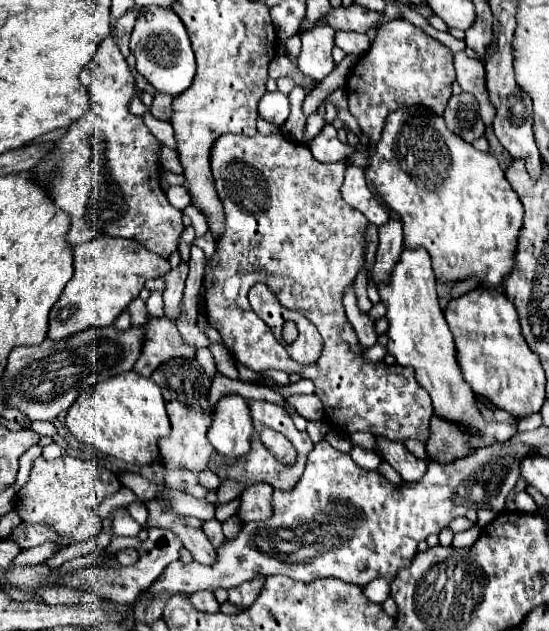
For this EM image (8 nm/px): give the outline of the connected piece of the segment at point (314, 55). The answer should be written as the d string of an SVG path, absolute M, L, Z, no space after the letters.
M319 23L311 31L305 31L301 35L303 47L299 55L299 69L317 83L335 69L331 57L331 49L335 47L335 33L337 29L333 29L331 25Z

